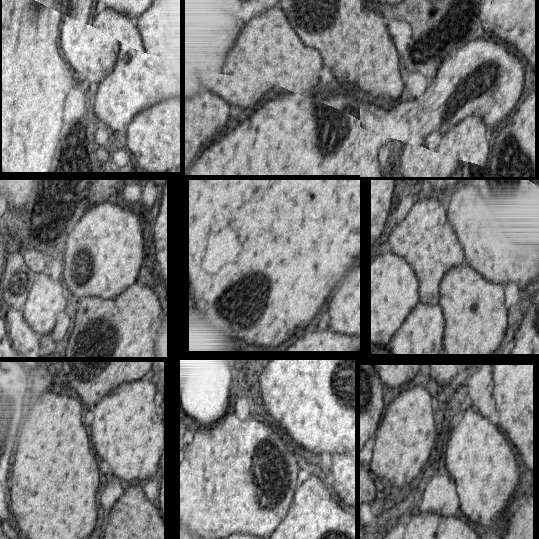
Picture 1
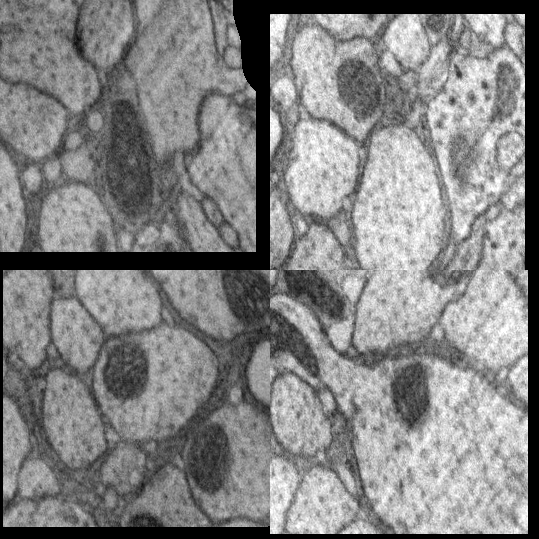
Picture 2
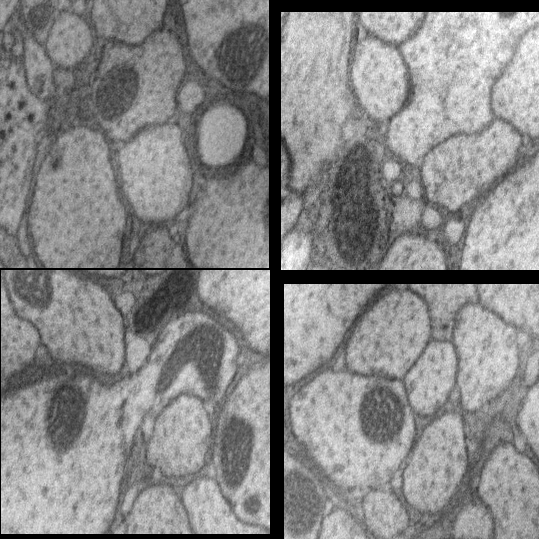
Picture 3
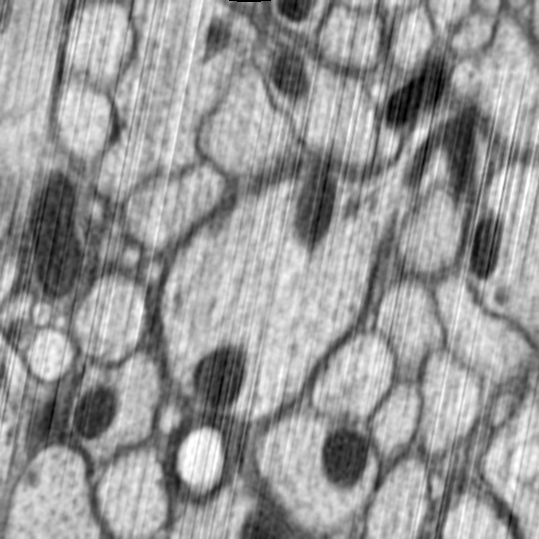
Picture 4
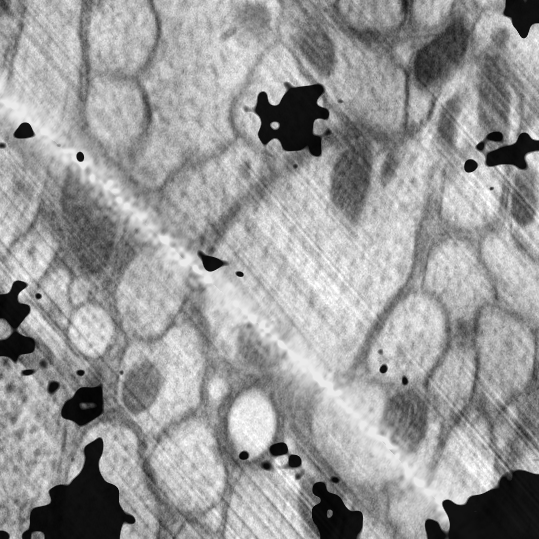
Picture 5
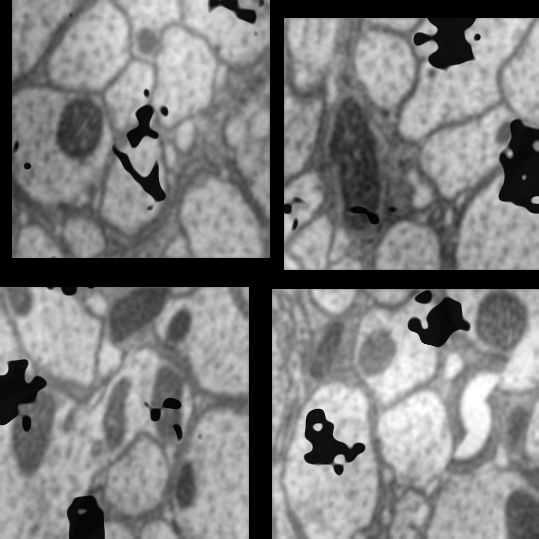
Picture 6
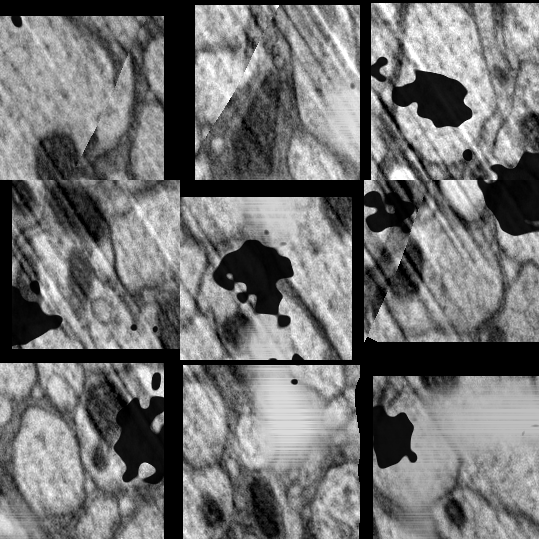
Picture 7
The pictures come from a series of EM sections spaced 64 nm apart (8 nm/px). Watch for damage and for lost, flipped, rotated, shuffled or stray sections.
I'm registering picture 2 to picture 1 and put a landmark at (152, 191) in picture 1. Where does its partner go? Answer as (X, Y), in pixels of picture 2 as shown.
(28, 167)

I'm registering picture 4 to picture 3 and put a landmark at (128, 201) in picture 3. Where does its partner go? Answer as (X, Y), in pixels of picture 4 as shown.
(106, 518)

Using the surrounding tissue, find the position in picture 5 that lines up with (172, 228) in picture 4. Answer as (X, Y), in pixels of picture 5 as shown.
(213, 204)

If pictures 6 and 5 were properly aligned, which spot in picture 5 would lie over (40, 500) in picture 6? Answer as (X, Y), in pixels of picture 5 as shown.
(377, 231)

